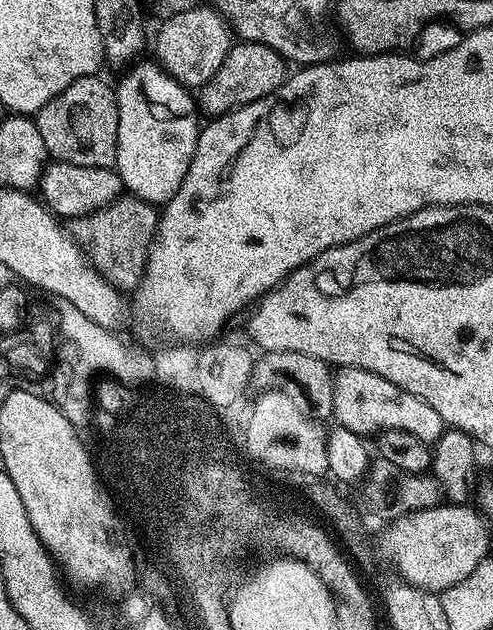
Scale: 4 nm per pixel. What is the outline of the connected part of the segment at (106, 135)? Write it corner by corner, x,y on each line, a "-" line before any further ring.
99,75
82,77
69,83
61,95
49,99
49,103
34,114
37,131
41,131
41,139
45,139
47,152
54,160
73,163
77,167
115,169
119,108
115,89
101,78

